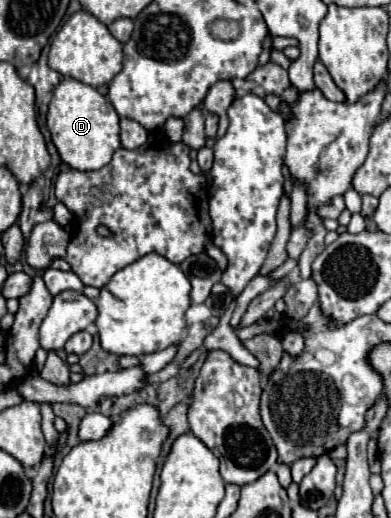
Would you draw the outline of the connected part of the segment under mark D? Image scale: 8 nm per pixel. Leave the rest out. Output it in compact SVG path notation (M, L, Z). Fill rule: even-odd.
M72 77L62 79L54 87L46 125L62 161L78 171L102 169L110 163L114 151L120 147L120 125L114 105L110 105L110 101L100 95L98 89Z

